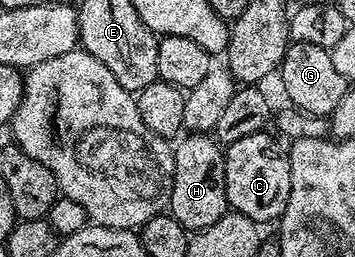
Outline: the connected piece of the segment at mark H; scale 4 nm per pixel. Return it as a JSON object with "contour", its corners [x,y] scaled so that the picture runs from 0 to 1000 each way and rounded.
{"contour":[[[527,521],[490,564],[487,588],[493,673],[487,677],[487,739],[476,798],[479,837],[490,840],[493,856],[510,864],[510,879],[530,895],[600,879],[600,864],[631,852],[645,825],[637,778],[631,580],[617,549],[592,525]]]}

